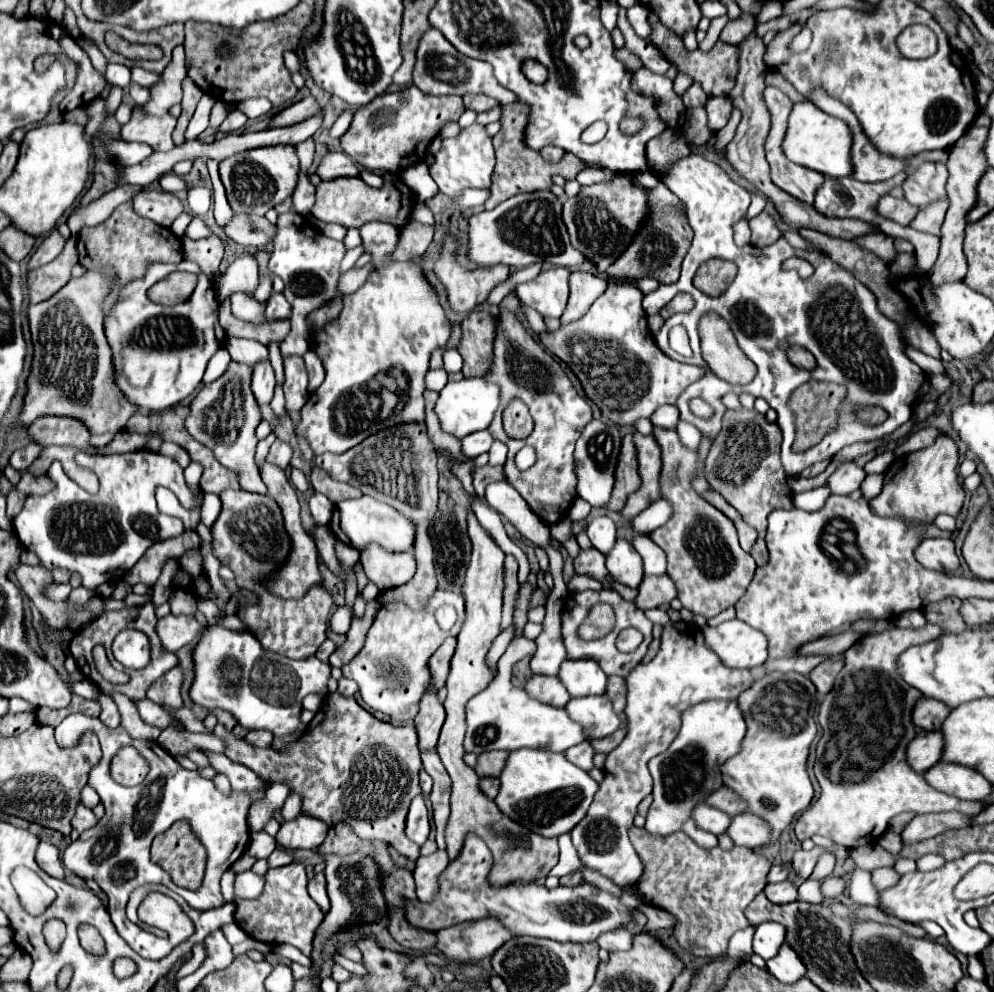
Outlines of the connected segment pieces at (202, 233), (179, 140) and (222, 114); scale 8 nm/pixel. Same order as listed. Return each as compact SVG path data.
M193 217L193 221L191 221L191 223L189 223L189 227L187 227L187 235L189 235L191 239L201 239L201 237L211 237L211 235L213 235L213 231L205 225L205 221L203 221L203 219Z
M189 77L183 81L183 103L181 103L181 115L179 115L179 121L177 121L177 127L173 131L173 141L175 145L183 145L183 133L187 129L187 123L201 99L203 91L193 83L189 81Z
M217 101L215 105L213 105L213 109L211 109L211 127L213 129L219 129L219 125L221 125L221 121L227 117L227 109L225 109L225 105L221 103L221 101Z

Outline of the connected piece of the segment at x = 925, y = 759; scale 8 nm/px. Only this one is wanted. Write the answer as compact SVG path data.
M919 731L915 739L907 745L907 761L911 757L911 767L917 773L929 771L933 765L937 765L943 757L945 741L943 733L939 731Z

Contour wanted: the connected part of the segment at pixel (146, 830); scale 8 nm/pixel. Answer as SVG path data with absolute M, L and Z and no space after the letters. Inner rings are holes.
M71 713L67 715L57 727L55 727L55 739L59 747L73 747L85 731L93 731L103 749L103 759L91 771L89 775L89 785L99 793L101 803L105 805L105 815L99 819L95 827L89 831L83 831L77 841L73 841L65 851L63 851L63 863L67 869L71 869L75 875L81 879L93 879L107 895L109 899L109 915L116 930L124 941L143 959L163 959L171 953L173 945L171 941L157 937L135 923L127 920L125 915L125 905L131 895L131 889L137 885L147 885L147 883L161 883L167 885L171 891L179 893L189 907L193 909L213 909L223 905L223 897L219 891L219 881L221 875L233 865L229 859L237 859L249 843L249 825L247 825L247 809L251 801L233 801L225 797L203 797L203 785L201 785L201 775L195 771L183 769L175 757L171 757L163 747L159 747L155 741L137 741L129 739L129 733L123 731L121 727L109 729L105 727L99 719L87 717L85 713ZM123 745L133 745L137 751L149 761L153 769L153 777L147 777L143 783L135 787L123 787L115 783L109 775L109 759L113 753L117 753ZM179 819L187 819L191 825L197 827L197 835L201 843L207 849L207 871L201 887L197 891L185 891L179 889L175 883L171 883L171 877L155 863L149 859L149 845L155 835L163 833L169 829Z

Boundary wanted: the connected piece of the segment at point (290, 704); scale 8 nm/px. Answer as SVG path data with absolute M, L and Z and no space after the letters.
M207 627L205 635L193 651L195 681L191 699L211 709L227 709L247 729L267 729L275 737L301 733L305 725L299 721L301 701L309 693L327 693L331 667L315 655L305 659L289 659L267 651L261 643L243 631L225 627Z

